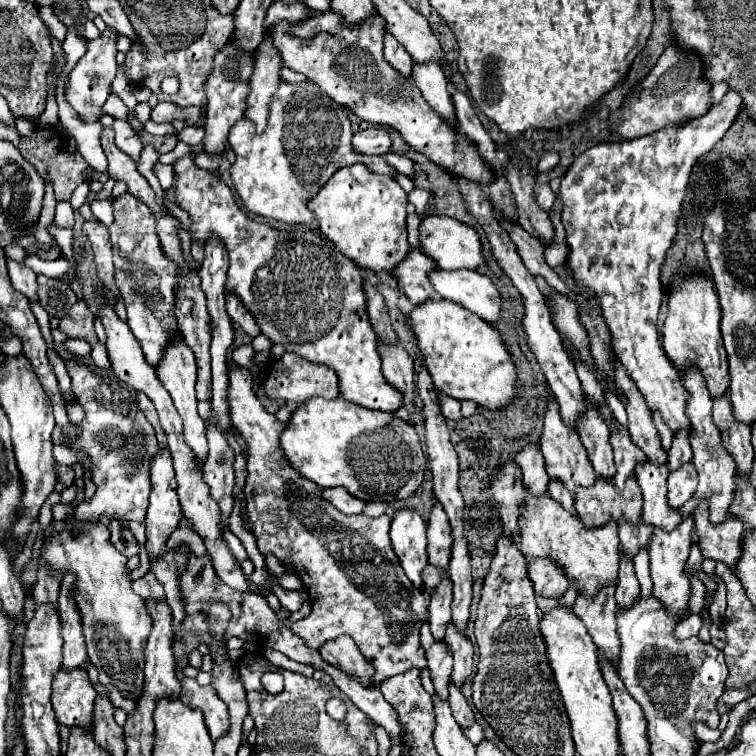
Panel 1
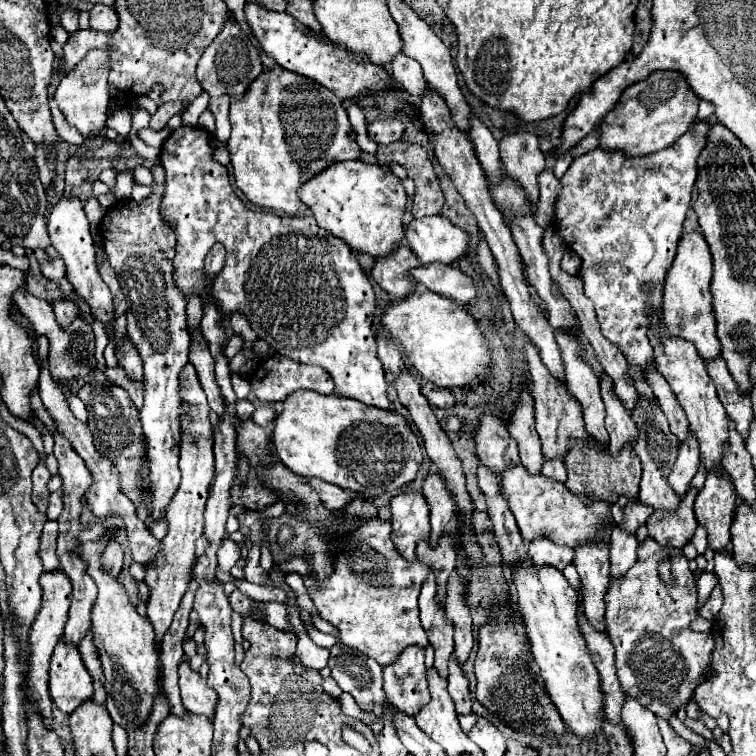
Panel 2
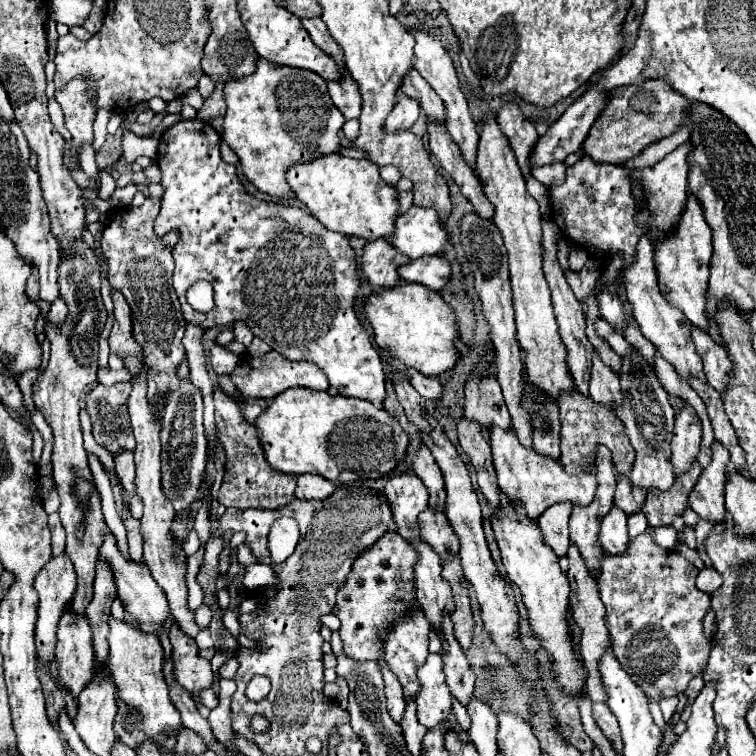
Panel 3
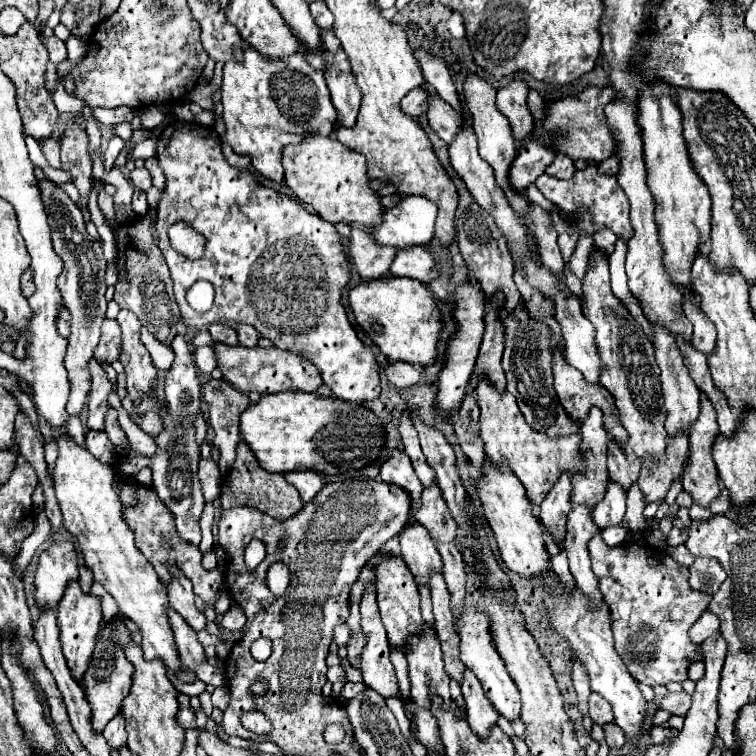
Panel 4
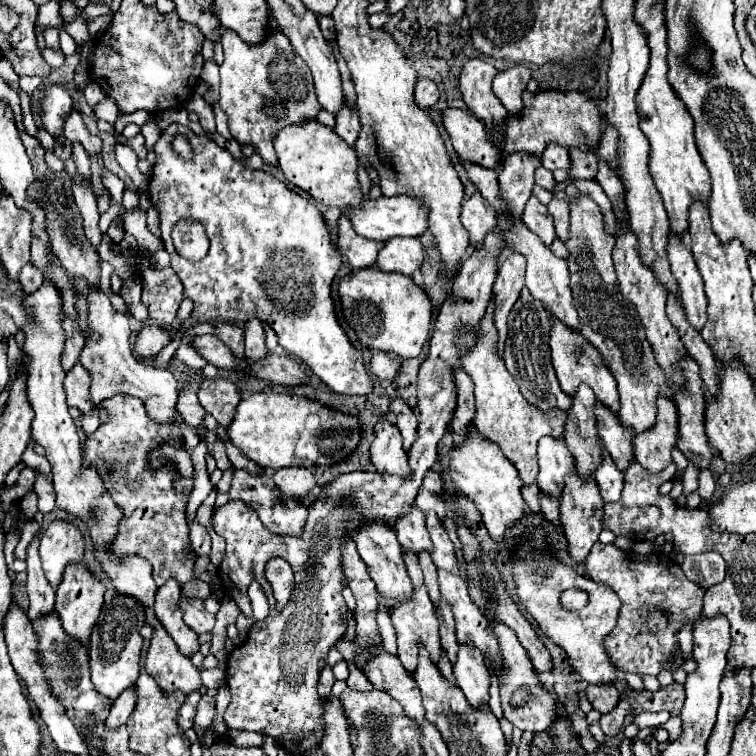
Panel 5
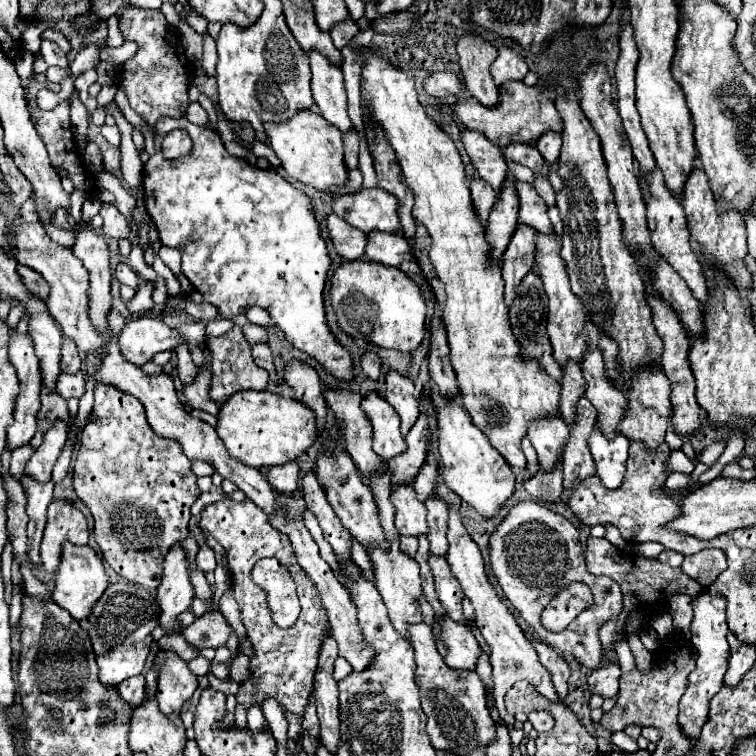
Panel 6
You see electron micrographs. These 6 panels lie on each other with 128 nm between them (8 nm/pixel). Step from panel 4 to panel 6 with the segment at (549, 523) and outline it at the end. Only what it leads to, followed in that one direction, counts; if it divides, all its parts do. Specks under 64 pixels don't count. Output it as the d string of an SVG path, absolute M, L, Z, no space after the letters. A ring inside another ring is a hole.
M560 414L544 416L528 424L528 438L538 452L538 460L546 472L552 470L554 462L562 456L562 446L568 440L568 432L570 428Z

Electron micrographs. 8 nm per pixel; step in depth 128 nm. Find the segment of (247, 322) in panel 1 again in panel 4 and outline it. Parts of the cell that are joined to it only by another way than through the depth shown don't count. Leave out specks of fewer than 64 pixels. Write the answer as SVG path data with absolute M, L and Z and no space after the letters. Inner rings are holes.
M238 324L236 326L236 332L238 332L238 340L242 346L258 346L258 340L260 340L260 332L256 332L256 328L248 326L248 324Z

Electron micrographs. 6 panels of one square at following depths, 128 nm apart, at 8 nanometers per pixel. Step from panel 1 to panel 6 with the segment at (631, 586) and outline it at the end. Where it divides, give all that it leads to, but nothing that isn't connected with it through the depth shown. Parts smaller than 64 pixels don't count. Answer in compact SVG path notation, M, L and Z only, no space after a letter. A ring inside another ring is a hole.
M596 424L588 438L588 444L596 462L596 474L602 478L604 486L618 488L622 484L624 462L628 458L628 438L618 432L614 440L608 440L608 436L604 436L600 432L600 426Z

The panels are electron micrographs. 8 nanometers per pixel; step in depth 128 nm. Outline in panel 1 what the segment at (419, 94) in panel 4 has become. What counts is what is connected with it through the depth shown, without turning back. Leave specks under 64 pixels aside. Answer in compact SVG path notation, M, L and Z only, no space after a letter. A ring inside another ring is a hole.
M372 126L354 134L352 144L362 154L384 154L390 150L392 140L382 126Z

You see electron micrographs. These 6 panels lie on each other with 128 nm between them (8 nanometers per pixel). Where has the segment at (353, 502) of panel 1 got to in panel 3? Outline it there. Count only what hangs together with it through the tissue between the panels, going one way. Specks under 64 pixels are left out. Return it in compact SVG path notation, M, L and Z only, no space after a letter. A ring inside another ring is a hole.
M300 474L298 486L296 486L296 498L300 498L300 500L314 500L314 498L324 500L334 490L336 490L336 486L318 474Z

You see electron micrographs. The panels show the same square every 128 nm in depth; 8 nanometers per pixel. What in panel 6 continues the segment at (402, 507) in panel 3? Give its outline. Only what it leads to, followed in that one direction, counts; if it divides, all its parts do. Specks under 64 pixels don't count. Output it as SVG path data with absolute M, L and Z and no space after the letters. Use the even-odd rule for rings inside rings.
M368 392L362 398L362 410L374 428L374 452L386 460L402 454L406 450L406 440L400 434L400 416L386 398L378 392Z

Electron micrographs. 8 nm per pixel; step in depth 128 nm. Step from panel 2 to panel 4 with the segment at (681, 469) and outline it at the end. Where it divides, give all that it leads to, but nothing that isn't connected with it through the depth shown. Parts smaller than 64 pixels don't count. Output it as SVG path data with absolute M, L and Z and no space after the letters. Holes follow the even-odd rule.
M652 324L652 344L656 350L656 362L660 368L660 380L662 380L662 396L664 396L664 410L666 410L666 432L668 436L676 434L676 432L688 432L690 424L696 420L698 416L698 398L700 398L700 390L696 388L696 384L692 384L692 378L688 376L688 368L682 362L680 350L676 346L674 336L668 336L668 332L664 332L664 328L656 328Z

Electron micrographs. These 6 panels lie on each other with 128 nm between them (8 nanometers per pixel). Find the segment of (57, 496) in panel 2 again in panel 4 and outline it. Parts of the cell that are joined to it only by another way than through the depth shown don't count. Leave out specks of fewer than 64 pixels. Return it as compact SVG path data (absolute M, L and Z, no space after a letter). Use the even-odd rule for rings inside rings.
M54 442L44 444L43 448L45 460L48 464L48 470L50 472L50 476L53 478L53 469L58 455L58 448Z

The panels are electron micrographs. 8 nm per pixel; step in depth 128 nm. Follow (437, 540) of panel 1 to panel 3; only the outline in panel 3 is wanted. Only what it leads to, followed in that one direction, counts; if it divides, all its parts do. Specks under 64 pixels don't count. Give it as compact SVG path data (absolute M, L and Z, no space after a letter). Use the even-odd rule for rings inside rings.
M424 442L418 444L416 456L414 456L414 464L412 464L414 472L420 476L420 480L424 482L424 486L428 488L430 494L430 504L434 508L444 508L444 500L446 500L446 488L444 488L444 478L442 472L436 464L436 460L432 458L432 452L428 452L428 448L424 446Z

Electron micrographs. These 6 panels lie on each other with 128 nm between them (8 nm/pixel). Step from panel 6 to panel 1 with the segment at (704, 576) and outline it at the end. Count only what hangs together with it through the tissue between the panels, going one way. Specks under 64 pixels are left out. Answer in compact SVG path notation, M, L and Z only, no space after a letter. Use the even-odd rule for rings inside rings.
M690 613L687 619L677 624L675 628L675 636L679 640L684 640L692 636L698 636L702 624L702 619L699 615Z

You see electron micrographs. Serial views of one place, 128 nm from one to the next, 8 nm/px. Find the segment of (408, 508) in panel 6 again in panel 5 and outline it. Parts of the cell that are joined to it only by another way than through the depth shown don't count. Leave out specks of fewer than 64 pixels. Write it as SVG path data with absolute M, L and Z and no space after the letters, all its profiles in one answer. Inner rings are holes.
M412 506L412 512L408 512L408 516L402 516L400 520L396 520L394 530L404 550L412 550L418 554L422 550L430 550L432 546L430 534L424 522L424 512L420 512L420 508L416 506Z

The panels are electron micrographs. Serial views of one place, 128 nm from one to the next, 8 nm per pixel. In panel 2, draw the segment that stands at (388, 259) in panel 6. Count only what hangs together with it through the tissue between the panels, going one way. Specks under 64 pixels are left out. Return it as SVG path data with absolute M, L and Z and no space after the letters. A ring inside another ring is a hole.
M426 264L426 266L416 266L410 276L420 282L422 286L426 286L428 290L452 298L460 304L466 304L470 300L474 300L476 296L476 288L472 284L472 280L460 272L458 268L450 266L450 264Z

